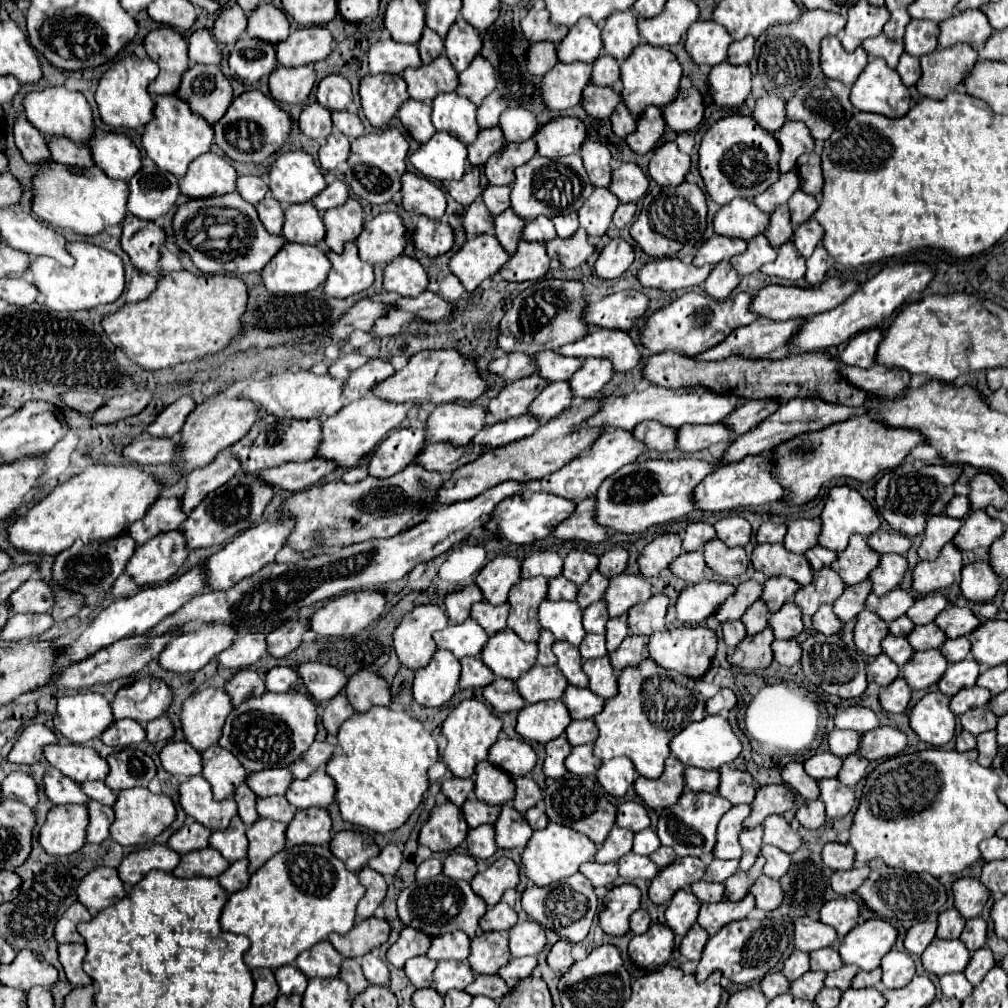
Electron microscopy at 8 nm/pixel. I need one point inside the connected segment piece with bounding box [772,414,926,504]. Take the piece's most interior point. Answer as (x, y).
(862, 448)

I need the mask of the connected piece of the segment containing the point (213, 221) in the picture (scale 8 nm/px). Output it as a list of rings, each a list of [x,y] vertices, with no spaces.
[[[238,192],[184,202],[172,218],[172,230],[178,248],[190,254],[194,266],[204,274],[260,272],[284,244],[282,236],[272,236],[264,230],[256,208]]]

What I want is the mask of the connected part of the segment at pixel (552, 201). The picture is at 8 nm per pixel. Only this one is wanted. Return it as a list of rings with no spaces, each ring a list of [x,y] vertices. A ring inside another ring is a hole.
[[[570,154],[564,158],[534,156],[524,166],[514,170],[510,202],[512,202],[512,210],[516,214],[520,214],[520,218],[530,222],[532,218],[538,218],[540,214],[550,218],[556,214],[568,214],[568,212],[580,210],[580,206],[592,194],[592,190],[594,190],[594,186],[588,180],[580,154]],[[532,172],[534,172],[534,188],[532,188]]]

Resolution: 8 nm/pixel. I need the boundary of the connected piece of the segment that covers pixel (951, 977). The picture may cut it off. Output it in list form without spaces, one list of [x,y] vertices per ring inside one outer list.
[[[962,972],[958,974],[946,974],[940,978],[940,990],[946,998],[966,998],[972,992],[972,984],[964,978]]]

